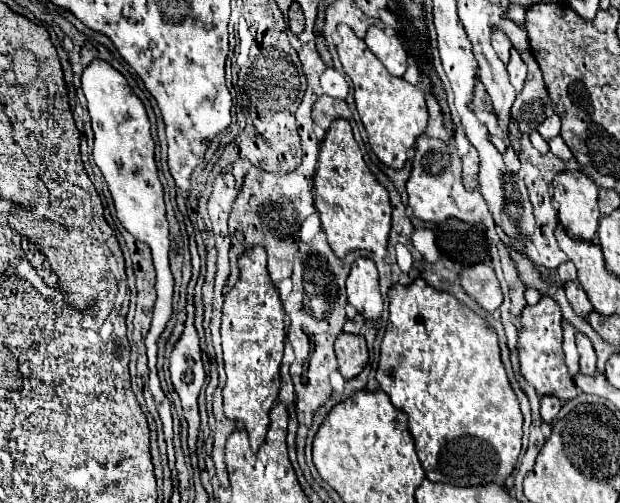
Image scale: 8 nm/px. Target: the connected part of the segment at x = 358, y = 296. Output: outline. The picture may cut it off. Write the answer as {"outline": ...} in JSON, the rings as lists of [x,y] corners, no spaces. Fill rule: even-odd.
{"outline":[[[357,258],[347,278],[347,300],[365,318],[377,320],[381,316],[383,298],[379,292],[377,266],[369,258]]]}

